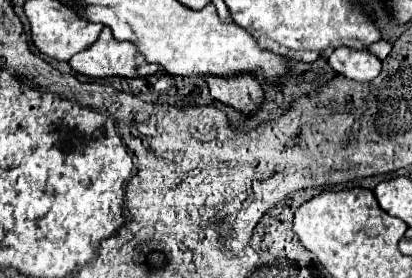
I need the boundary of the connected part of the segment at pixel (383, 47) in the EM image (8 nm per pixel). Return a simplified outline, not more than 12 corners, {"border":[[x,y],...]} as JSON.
{"border":[[385,40],[371,44],[369,50],[379,60],[391,52],[391,44]]}

